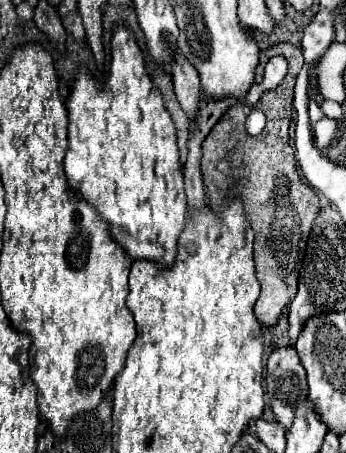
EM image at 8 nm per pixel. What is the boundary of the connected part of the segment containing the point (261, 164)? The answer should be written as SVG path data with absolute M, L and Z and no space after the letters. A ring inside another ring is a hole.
M278 43L272 49L262 51L256 69L256 83L262 81L264 65L268 63L268 59L278 53L282 53L290 61L286 79L276 89L264 91L256 105L232 105L202 143L202 177L212 211L220 213L220 209L224 209L230 201L240 199L244 213L252 223L252 229L256 231L254 263L262 293L256 301L254 315L266 329L278 323L280 315L288 311L288 305L298 291L304 247L314 219L320 213L318 195L304 183L302 175L298 173L296 153L290 147L292 91L296 75L300 73L300 67L304 63L302 51L292 43ZM252 109L260 109L266 115L266 127L258 137L252 137L244 127L244 121Z

